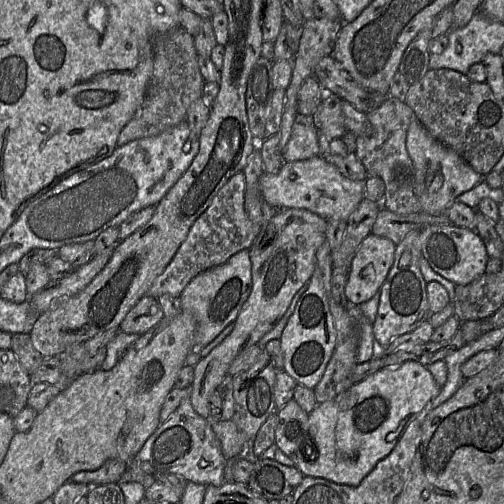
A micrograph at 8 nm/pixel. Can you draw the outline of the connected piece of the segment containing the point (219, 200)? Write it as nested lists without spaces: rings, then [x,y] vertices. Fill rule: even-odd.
[[[243,172],[233,175],[227,183],[218,191],[209,207],[197,218],[191,226],[184,242],[180,245],[172,261],[166,267],[164,272],[158,276],[146,295],[158,298],[161,295],[168,294],[173,297],[180,297],[184,288],[198,274],[224,264],[234,254],[241,250],[249,250],[255,239],[261,231],[261,226],[252,222],[245,210],[245,176]]]

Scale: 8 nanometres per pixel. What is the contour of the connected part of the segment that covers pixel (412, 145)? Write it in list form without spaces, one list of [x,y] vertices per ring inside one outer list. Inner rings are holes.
[[[415,118],[407,131],[406,148],[415,170],[414,192],[421,211],[428,214],[443,214],[457,197],[471,190],[484,180],[454,150],[434,139],[423,125]]]

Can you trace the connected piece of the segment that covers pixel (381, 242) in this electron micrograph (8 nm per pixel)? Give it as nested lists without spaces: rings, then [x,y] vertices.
[[[369,234],[362,241],[352,260],[345,285],[349,302],[360,305],[376,294],[394,263],[396,246],[390,239],[374,234]]]

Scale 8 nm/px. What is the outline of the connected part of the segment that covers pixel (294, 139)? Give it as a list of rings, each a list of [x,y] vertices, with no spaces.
[[[295,122],[282,151],[285,162],[301,161],[320,155],[319,132],[314,125]]]

